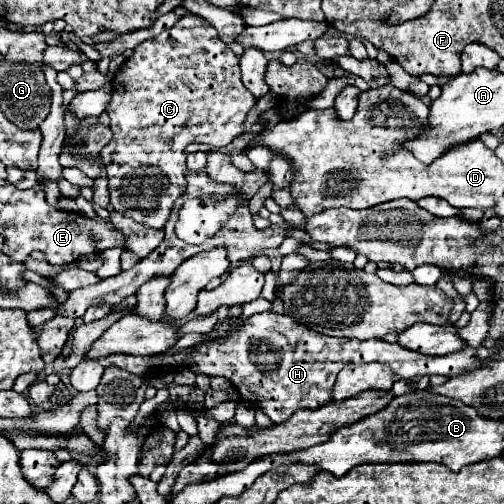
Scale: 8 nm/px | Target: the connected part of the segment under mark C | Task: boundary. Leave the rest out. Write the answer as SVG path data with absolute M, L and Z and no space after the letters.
M189 14L189 16L183 16L173 28L169 30L163 30L159 36L153 36L149 40L145 40L143 44L139 44L133 52L133 56L129 60L125 60L125 64L121 66L121 70L115 74L115 80L113 80L113 98L107 106L107 112L109 112L109 118L111 118L111 130L113 130L113 140L101 150L101 160L105 164L105 170L107 170L107 176L109 176L109 194L111 194L111 204L129 204L129 208L123 212L125 216L133 218L135 222L143 224L143 226L155 226L155 228L163 228L167 218L169 218L169 212L173 208L173 202L183 194L185 190L185 156L183 156L183 150L193 144L193 142L199 142L199 144L207 144L215 150L221 150L223 146L231 144L237 136L241 136L245 132L243 124L245 124L245 118L249 114L249 110L255 106L257 98L243 86L241 82L241 72L239 72L239 58L231 52L231 48L217 36L217 30L203 18L195 16L195 14Z

